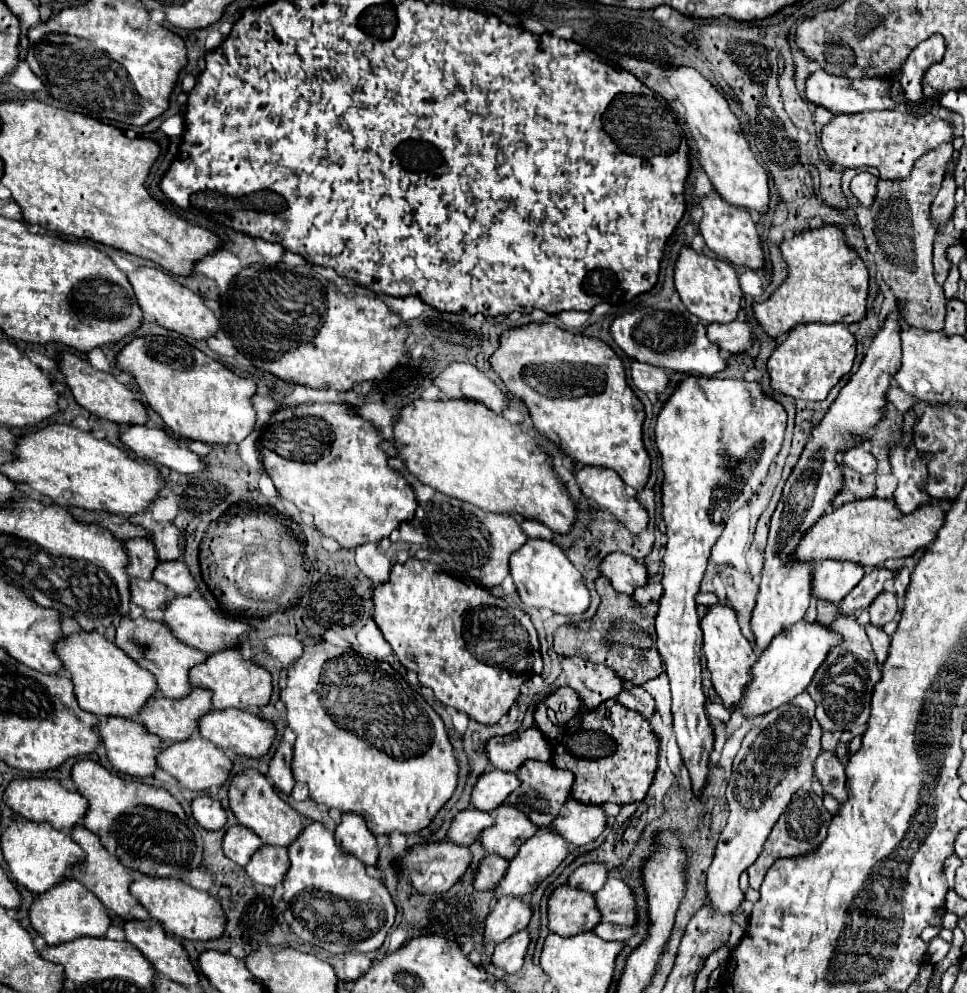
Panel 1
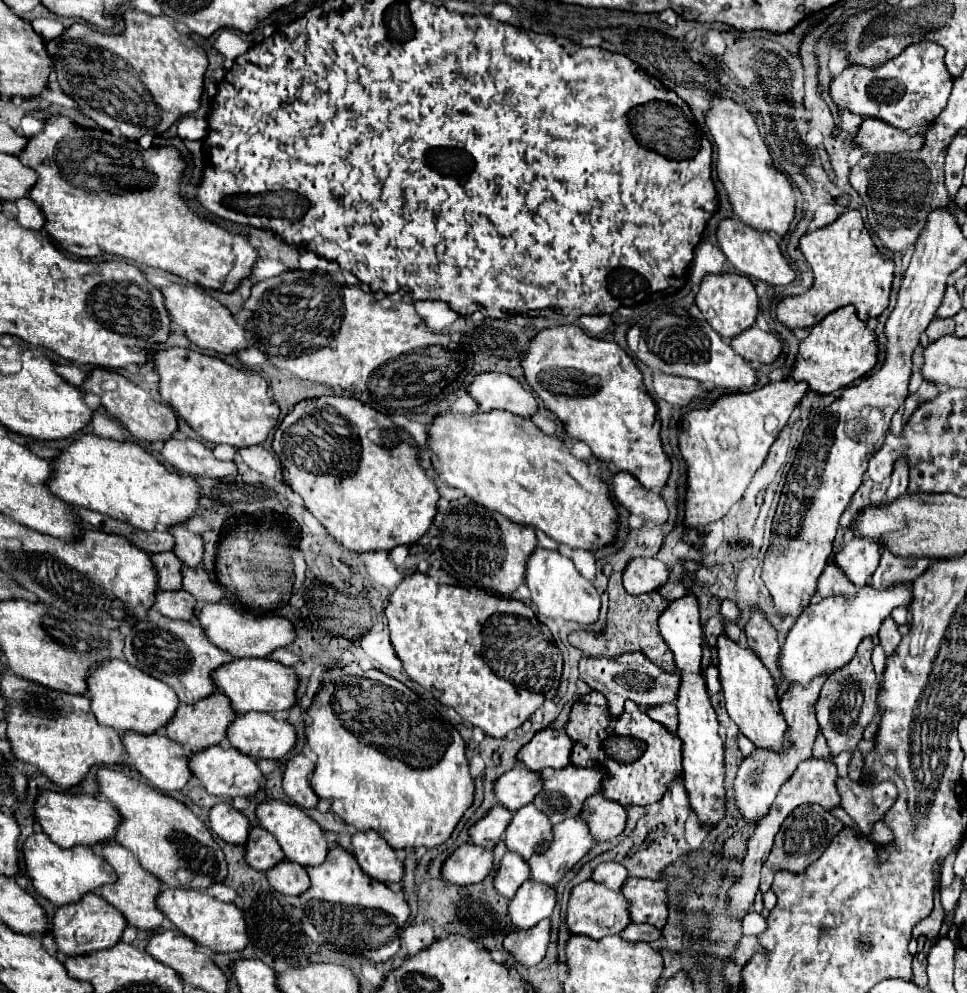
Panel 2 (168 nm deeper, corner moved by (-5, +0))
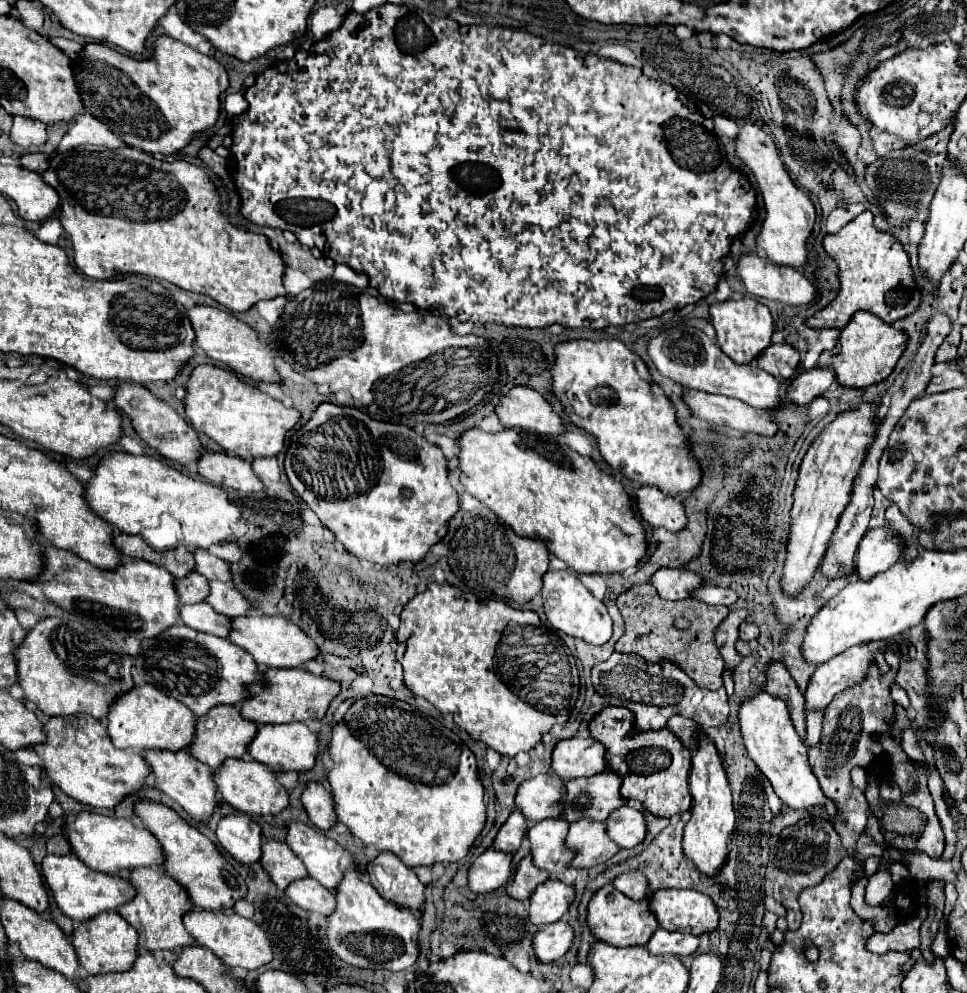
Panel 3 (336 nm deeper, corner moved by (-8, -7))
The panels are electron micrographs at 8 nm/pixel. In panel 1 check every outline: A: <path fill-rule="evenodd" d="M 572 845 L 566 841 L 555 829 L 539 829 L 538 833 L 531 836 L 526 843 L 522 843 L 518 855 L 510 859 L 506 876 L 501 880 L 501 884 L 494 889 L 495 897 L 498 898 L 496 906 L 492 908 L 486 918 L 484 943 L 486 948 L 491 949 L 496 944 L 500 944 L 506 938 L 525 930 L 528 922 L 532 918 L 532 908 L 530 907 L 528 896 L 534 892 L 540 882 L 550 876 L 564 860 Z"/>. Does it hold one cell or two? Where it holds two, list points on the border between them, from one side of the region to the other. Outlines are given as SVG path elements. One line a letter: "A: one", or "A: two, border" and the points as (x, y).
A: two, border (525, 898), (514, 895), (502, 895), (498, 899)

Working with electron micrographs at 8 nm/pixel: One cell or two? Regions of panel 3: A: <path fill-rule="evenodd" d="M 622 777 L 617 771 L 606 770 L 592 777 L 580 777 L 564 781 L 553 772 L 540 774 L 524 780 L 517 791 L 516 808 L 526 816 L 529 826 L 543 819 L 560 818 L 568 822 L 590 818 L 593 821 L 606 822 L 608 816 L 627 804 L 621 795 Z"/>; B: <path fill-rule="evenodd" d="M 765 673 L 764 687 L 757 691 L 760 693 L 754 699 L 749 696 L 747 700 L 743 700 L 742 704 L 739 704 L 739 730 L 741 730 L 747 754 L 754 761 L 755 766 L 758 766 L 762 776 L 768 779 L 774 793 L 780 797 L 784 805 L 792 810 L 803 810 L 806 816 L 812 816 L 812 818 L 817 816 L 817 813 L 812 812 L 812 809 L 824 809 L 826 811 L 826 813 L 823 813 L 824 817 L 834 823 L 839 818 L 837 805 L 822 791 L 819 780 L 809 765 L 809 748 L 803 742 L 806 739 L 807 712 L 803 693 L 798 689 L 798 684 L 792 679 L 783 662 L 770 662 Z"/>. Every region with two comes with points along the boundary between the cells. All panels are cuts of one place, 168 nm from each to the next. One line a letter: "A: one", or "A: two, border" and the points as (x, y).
A: two, border (565, 781), (565, 793), (561, 803), (563, 816)
B: two, border (763, 689), (776, 695), (787, 706), (795, 732), (802, 740)

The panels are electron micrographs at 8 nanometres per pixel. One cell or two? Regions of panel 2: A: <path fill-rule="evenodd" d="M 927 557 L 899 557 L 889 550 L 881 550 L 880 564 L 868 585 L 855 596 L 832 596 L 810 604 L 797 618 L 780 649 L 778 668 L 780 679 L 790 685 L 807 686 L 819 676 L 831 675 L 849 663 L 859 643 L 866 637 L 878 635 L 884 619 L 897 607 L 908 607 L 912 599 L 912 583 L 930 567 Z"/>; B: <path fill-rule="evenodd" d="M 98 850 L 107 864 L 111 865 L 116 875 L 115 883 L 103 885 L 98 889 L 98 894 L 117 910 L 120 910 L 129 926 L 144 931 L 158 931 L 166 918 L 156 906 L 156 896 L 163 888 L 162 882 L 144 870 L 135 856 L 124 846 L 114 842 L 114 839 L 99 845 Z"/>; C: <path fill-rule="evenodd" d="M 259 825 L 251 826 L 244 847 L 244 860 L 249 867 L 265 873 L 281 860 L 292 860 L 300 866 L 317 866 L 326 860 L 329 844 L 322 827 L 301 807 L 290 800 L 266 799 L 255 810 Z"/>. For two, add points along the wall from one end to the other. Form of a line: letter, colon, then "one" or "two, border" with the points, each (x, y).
A: two, border (910, 584), (908, 582), (898, 583), (879, 589), (868, 585)
B: one
C: two, border (259, 825), (274, 837), (286, 858)

